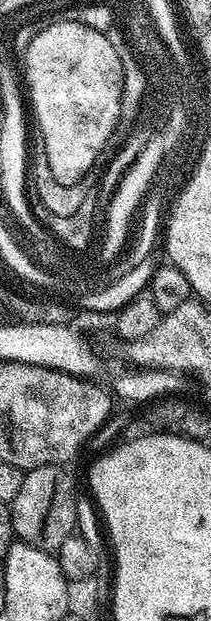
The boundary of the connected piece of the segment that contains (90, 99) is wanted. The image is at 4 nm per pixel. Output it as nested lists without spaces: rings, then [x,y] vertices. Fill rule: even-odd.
[[[58,18],[55,24],[47,23],[45,27],[40,30],[31,44],[27,47],[24,53],[26,59],[26,72],[24,68],[24,84],[28,89],[28,104],[32,109],[32,116],[38,119],[36,130],[44,136],[44,147],[48,154],[48,165],[51,166],[51,174],[58,186],[65,186],[68,184],[77,184],[84,178],[84,170],[87,165],[91,165],[100,160],[102,151],[104,150],[104,141],[108,135],[115,133],[115,128],[118,122],[118,115],[121,112],[121,82],[122,82],[122,66],[121,60],[124,57],[123,53],[118,52],[116,45],[110,41],[111,37],[107,33],[100,30],[92,30],[92,26],[84,26],[80,22],[68,22],[63,18]]]

